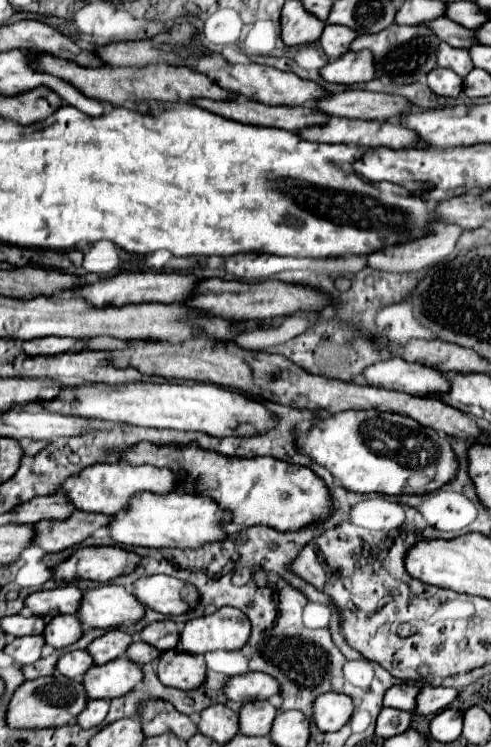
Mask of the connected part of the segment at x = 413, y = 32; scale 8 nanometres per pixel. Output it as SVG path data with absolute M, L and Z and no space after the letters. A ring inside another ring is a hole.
M391 25L375 35L367 35L367 33L357 35L349 45L349 51L369 49L375 59L377 77L389 77L395 83L415 83L421 81L437 65L437 57L435 57L437 47L439 47L439 39L421 25L415 27Z

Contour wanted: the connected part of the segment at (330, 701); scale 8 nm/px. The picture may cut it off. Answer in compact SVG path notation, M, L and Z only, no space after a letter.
M321 693L313 701L313 723L319 727L319 731L337 731L341 729L353 713L353 701L351 697L343 693Z

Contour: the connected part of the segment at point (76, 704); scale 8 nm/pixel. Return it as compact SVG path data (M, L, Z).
M49 675L49 677L39 677L39 679L31 679L21 683L9 705L7 705L7 713L5 713L5 721L11 729L45 729L45 727L61 727L67 725L69 721L75 719L75 715L79 715L79 711L83 711L87 695L83 691L81 681L75 679L67 679L61 675Z

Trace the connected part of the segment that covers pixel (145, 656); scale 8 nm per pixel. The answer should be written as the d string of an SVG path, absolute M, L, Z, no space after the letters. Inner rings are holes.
M135 641L135 643L131 643L131 647L127 649L125 657L131 659L133 663L137 663L137 665L143 665L143 663L155 661L155 659L159 657L159 651L157 651L155 647L151 647L151 645L143 643L143 641Z

